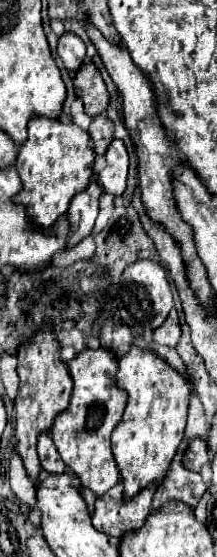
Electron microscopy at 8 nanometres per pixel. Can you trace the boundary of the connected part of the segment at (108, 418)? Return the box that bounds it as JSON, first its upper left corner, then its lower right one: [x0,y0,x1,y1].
[51,349,127,495]

